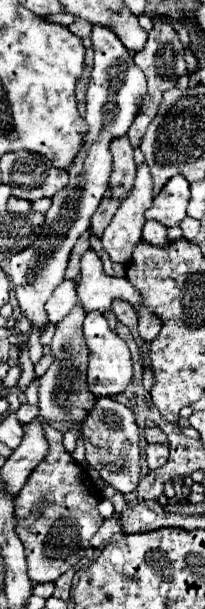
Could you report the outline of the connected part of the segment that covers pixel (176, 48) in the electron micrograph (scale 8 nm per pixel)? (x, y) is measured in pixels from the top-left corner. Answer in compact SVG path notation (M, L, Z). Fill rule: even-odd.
M158 18L154 28L150 30L148 34L148 42L146 46L134 54L134 62L144 70L146 74L146 80L148 80L148 92L144 96L144 102L142 102L142 110L140 114L136 116L132 128L128 130L128 138L134 146L140 146L140 140L144 136L144 132L148 130L148 124L154 120L156 112L158 112L158 106L160 106L160 98L162 98L162 92L164 90L170 90L176 86L176 80L186 74L186 60L184 60L184 44L180 42L178 38L178 32L172 28L172 24L168 22L168 18Z

